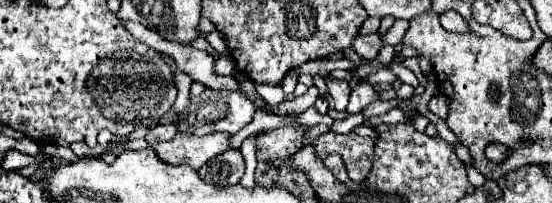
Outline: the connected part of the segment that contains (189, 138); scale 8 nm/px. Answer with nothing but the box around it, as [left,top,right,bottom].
[153,133,231,169]

